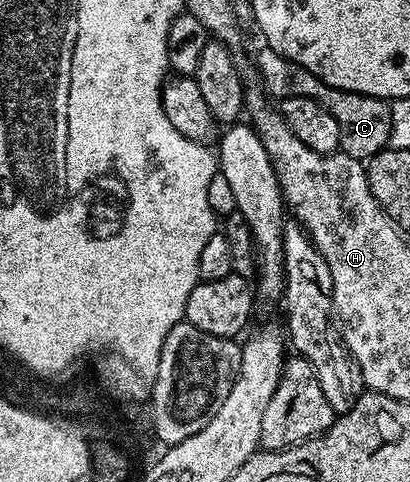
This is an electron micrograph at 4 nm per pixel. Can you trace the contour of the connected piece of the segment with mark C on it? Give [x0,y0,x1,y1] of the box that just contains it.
[258,47,392,162]

